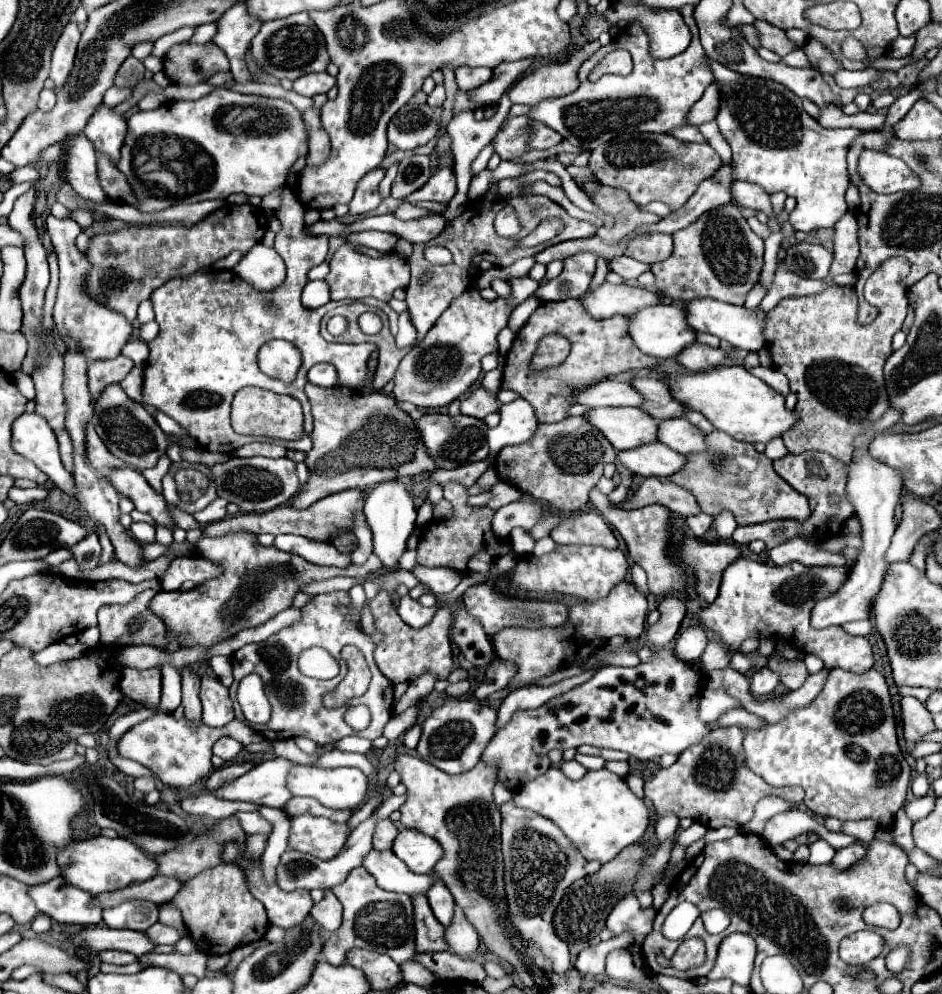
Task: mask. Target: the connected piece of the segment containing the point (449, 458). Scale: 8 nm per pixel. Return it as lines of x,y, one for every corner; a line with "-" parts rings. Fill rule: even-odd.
426,413
416,421
416,427
418,433
422,435
428,455
434,459
436,467
440,469
456,469
488,457
488,443
486,443
488,427
482,419
466,417
466,415
450,417
444,413

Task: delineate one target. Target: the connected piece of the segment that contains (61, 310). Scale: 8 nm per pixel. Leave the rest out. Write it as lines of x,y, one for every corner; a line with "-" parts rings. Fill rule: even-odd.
50,214
46,217
46,229
50,233
52,245
56,247
60,263
60,287
54,305
54,329
58,337
64,341
66,351
82,351
88,361
118,357
132,333
132,325
116,311
110,311
104,305
94,303
88,295
84,295
84,277
90,271
90,263
74,247
74,237
82,231
80,225
70,217
58,219

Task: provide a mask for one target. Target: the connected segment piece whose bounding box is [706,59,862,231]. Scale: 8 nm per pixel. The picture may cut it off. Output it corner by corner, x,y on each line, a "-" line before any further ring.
706,59
720,89
716,123
732,147
732,179
760,185
766,193
784,191
796,199
789,222
796,231
834,227
848,211
844,193
850,185
846,151
860,129
826,129
802,109
802,99
780,83
736,73
718,61

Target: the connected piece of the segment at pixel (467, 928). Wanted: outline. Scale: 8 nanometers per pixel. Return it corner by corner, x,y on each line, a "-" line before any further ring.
456,907
452,925
446,927
444,939
448,943
448,951
458,955
458,957
470,957
478,949
478,931
468,923
466,915
462,913
460,907

